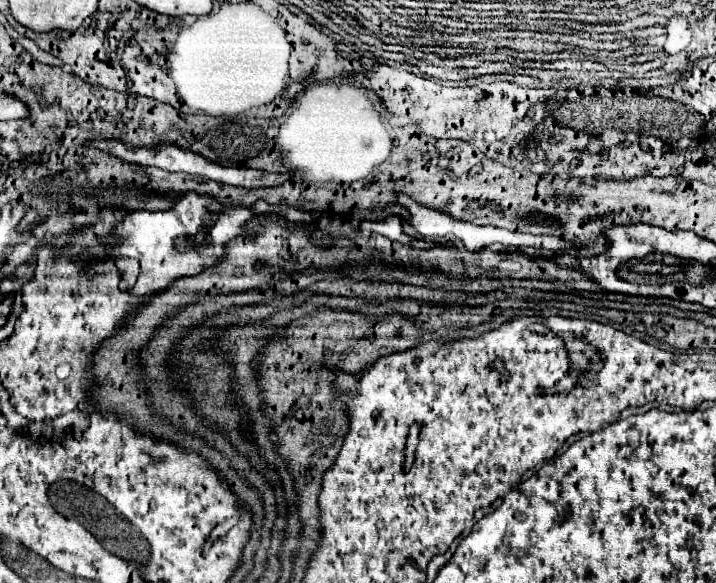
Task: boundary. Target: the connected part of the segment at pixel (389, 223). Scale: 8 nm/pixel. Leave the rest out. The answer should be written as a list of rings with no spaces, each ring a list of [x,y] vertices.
[[[392,214],[392,216],[386,216],[384,220],[376,220],[376,222],[370,222],[370,220],[362,220],[360,226],[358,226],[360,232],[370,232],[370,234],[382,234],[386,238],[390,238],[392,242],[400,242],[400,244],[406,244],[410,248],[418,248],[418,250],[428,250],[428,248],[434,248],[436,244],[432,242],[424,242],[424,240],[416,240],[416,238],[410,238],[404,230],[402,230],[402,216],[398,214]]]

